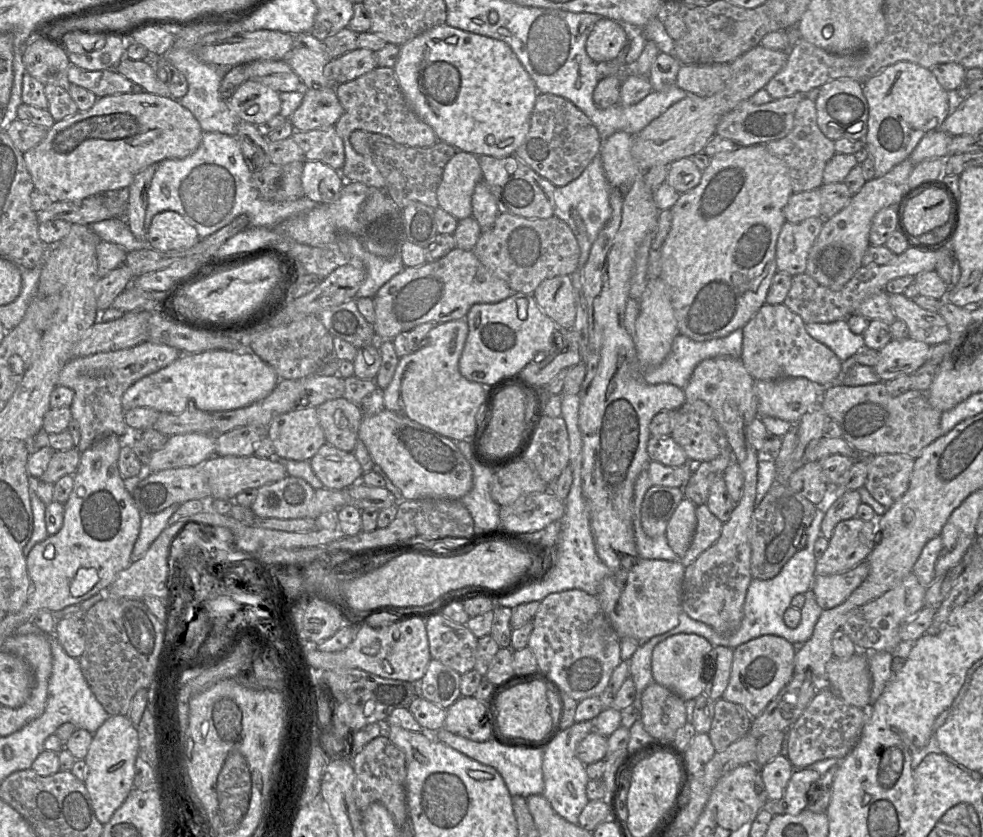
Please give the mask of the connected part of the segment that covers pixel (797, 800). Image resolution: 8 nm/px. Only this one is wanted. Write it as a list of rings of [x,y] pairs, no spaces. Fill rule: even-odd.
[[[795,769],[783,797],[776,802],[770,802],[770,810],[774,815],[798,815],[807,809],[806,793],[813,783],[820,780],[821,776],[815,770]]]

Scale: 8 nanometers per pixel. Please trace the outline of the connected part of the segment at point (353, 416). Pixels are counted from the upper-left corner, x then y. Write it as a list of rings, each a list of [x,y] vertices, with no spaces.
[[[342,397],[328,400],[316,409],[326,442],[340,450],[353,452],[363,419],[360,406]]]

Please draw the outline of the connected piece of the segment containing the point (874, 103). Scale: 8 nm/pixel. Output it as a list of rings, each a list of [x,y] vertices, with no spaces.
[[[908,61],[887,66],[862,83],[862,90],[869,105],[864,143],[874,161],[875,178],[907,159],[925,135],[940,130],[955,104],[953,94],[941,86],[929,68]]]

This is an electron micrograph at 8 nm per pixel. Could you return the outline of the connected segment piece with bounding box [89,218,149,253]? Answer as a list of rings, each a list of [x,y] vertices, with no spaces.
[[[111,218],[92,223],[89,226],[99,236],[101,241],[116,244],[127,253],[149,247],[147,246],[147,240],[146,242],[139,241],[133,235],[124,218]]]

